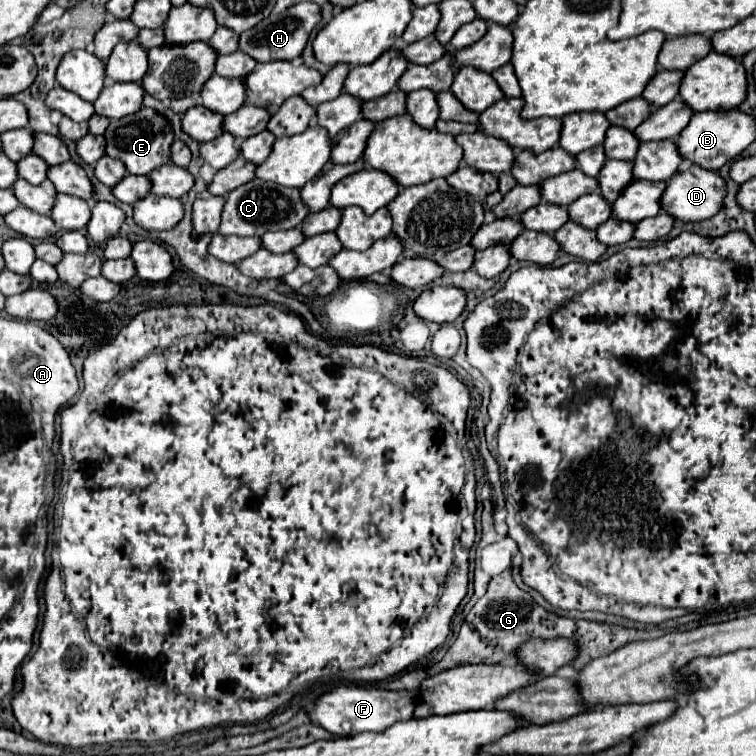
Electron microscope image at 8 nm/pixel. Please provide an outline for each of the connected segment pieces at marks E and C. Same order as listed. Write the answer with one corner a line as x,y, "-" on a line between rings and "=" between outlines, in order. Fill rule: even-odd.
141,108
127,118
119,118
109,124
105,132
107,154
123,160
129,174
149,174
155,168
171,162
171,144
175,140
173,130
169,128
169,120
153,108
=
253,178
251,182
239,186
237,190
227,194
227,202
223,208
223,218
219,232
225,236
263,236
269,230
289,230
301,226
301,222
311,214
301,198
299,188
277,186
275,182
263,182

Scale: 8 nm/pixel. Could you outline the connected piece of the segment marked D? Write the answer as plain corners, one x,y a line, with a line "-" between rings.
691,166
691,170
673,176
667,184
667,190
661,198
661,208
663,212
669,212
671,216
683,220
683,222
701,222
705,218
713,218
713,214
717,214
717,210
721,210
723,200
725,200
727,188
725,188
725,180
711,170
705,170
701,166

